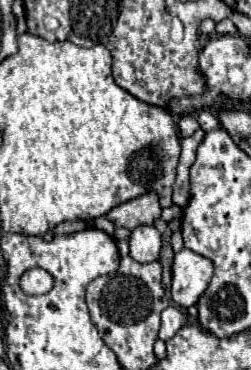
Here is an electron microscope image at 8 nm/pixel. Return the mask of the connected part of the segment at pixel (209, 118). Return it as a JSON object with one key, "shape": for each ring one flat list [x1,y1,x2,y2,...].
{"shape":[[200,110,197,121,204,132,212,132,212,130,222,128,222,126,220,126,220,120,218,120,210,110]]}

